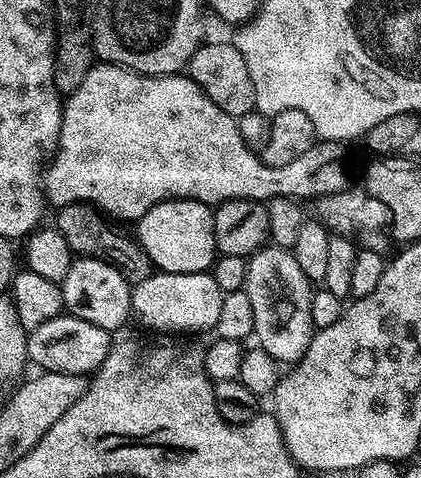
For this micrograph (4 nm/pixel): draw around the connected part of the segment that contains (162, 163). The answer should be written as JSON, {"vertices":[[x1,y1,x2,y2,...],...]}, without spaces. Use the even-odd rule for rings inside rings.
{"vertices":[[99,62,92,66,89,74,85,74,85,82,81,82,81,86,77,86,77,90,69,93,63,104,63,121,59,131,59,143,54,149,54,152,56,151,55,161,52,164,50,161,45,172,45,192,50,203,52,200,55,206,94,204,100,212,119,222,127,222,123,220,138,222,150,208,166,200,196,200,212,206,218,206,227,200,262,200,266,202,272,198,294,198,300,202,311,199,314,201,316,198,335,195,348,189,347,152,343,148,346,147,337,140,316,142,311,145,309,150,305,150,305,154,301,154,301,158,289,162,289,166,269,166,264,162,262,155,257,154,256,149,247,148,245,142,241,142,236,117,225,114,225,110,221,110,221,106,217,106,217,102,213,102,207,97,202,86,193,82,190,76,186,74,147,76,143,72,132,72,131,69,124,68,122,64]]}

